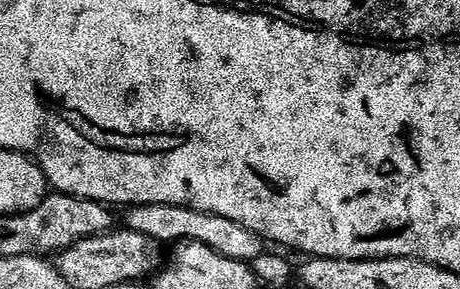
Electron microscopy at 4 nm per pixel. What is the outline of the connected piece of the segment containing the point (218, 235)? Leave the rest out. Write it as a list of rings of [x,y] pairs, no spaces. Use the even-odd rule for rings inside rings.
[[[170,203],[134,205],[125,213],[128,214],[125,215],[123,224],[130,231],[138,231],[138,235],[146,235],[161,243],[177,241],[206,243],[206,247],[210,247],[210,251],[218,251],[218,255],[226,255],[226,259],[245,263],[258,259],[258,255],[266,252],[264,238],[259,237],[254,231],[242,227],[242,223],[234,223],[234,219],[222,219],[222,215],[210,215],[206,211],[194,211]]]

